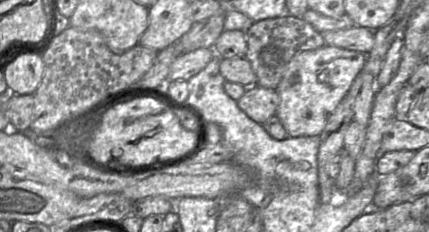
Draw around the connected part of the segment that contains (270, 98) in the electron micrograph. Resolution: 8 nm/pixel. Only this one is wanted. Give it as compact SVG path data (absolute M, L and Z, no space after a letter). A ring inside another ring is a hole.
M258 85L246 88L244 95L237 101L239 108L259 124L276 114L280 98L276 90Z

